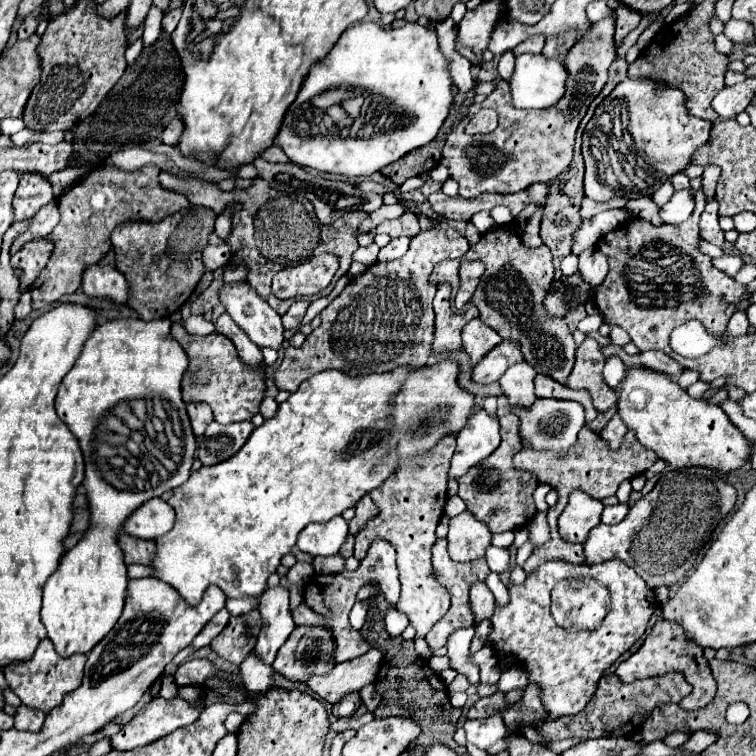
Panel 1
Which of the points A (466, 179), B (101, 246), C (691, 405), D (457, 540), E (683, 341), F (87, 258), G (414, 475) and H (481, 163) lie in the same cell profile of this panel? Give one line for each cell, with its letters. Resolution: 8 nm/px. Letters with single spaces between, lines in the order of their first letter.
A H
B F
C
D
E
G

